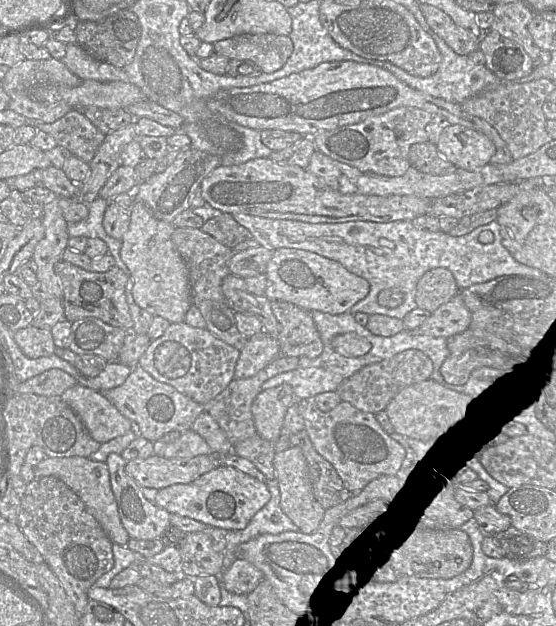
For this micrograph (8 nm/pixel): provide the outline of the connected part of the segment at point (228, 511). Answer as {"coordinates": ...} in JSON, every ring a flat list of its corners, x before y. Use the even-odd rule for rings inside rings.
{"coordinates":[[218,466,187,484,175,484,157,491,154,503,169,512,226,531,244,529,270,499,266,484,234,468]]}

